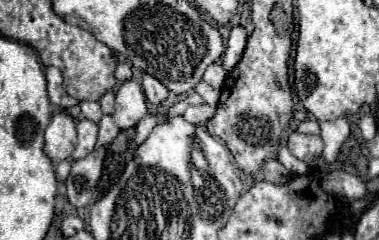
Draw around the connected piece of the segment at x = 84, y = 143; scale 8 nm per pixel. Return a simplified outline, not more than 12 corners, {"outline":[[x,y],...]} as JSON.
{"outline":[[88,119],[76,125],[78,145],[72,159],[86,157],[98,135],[98,125]]}

